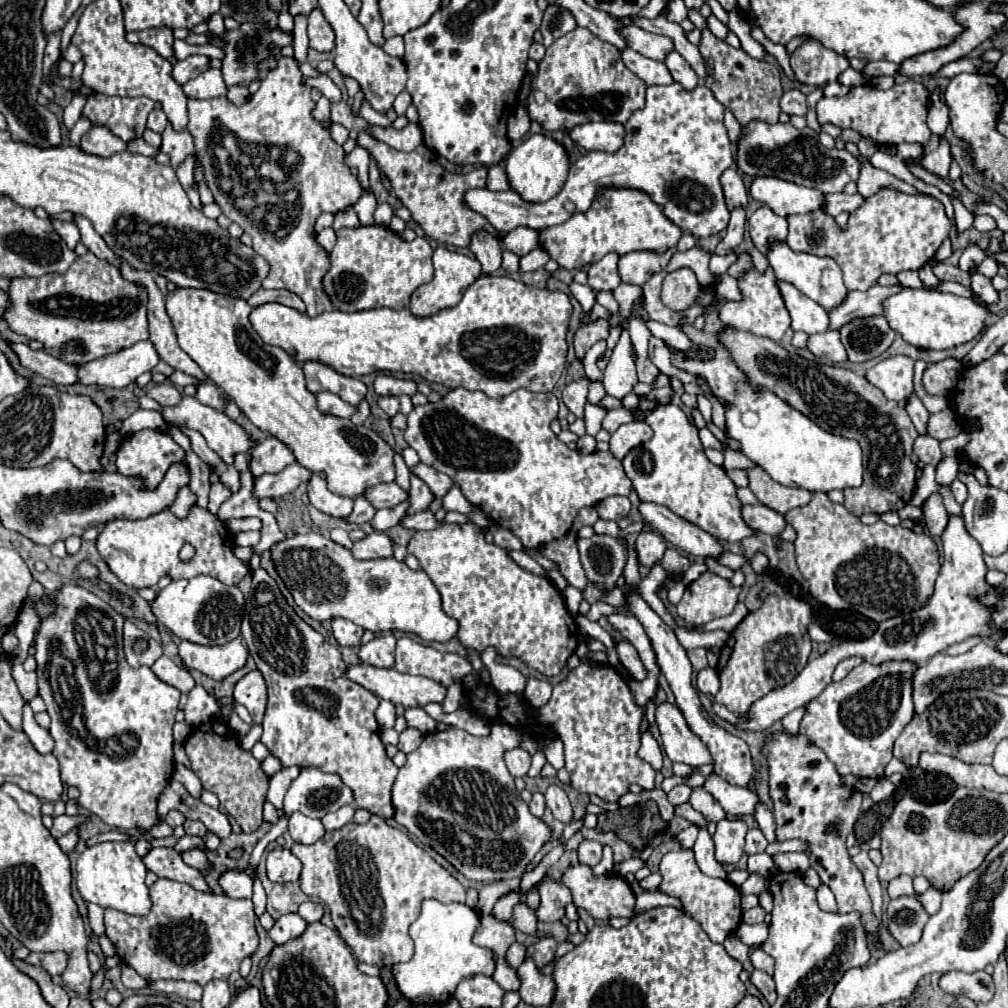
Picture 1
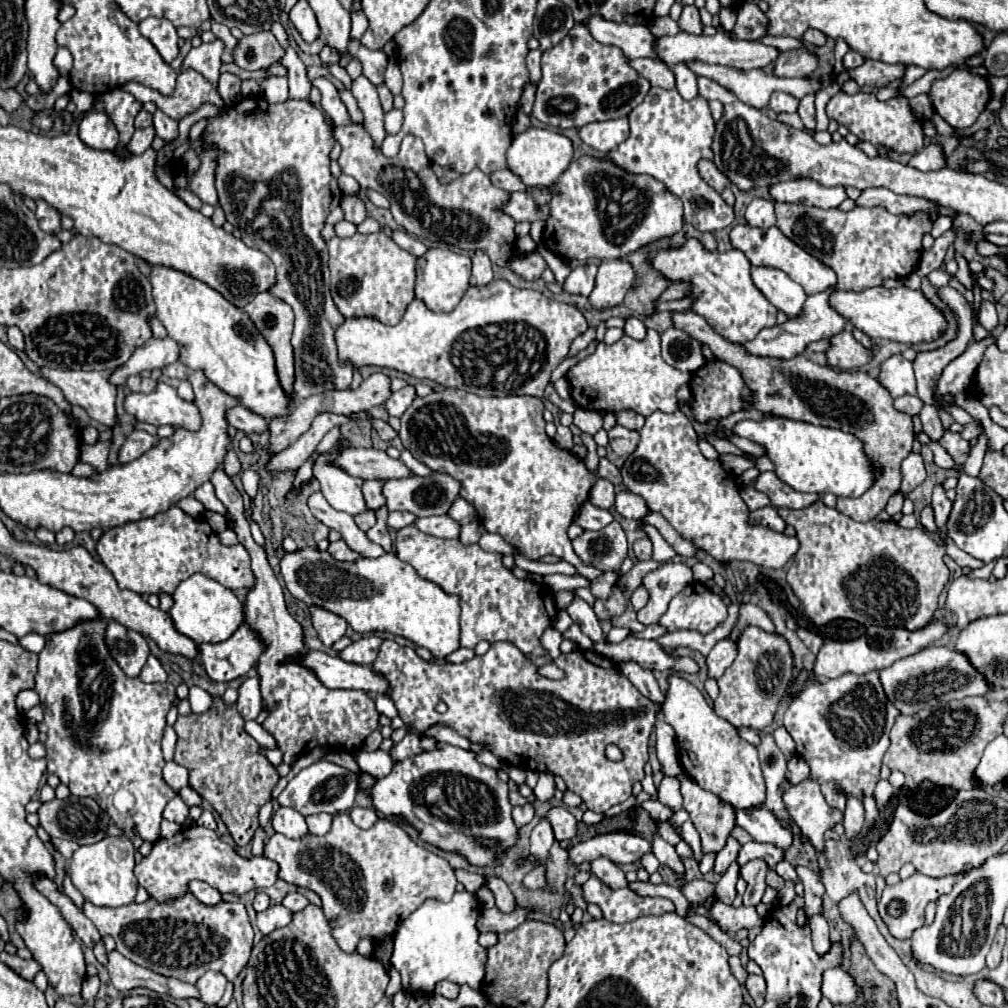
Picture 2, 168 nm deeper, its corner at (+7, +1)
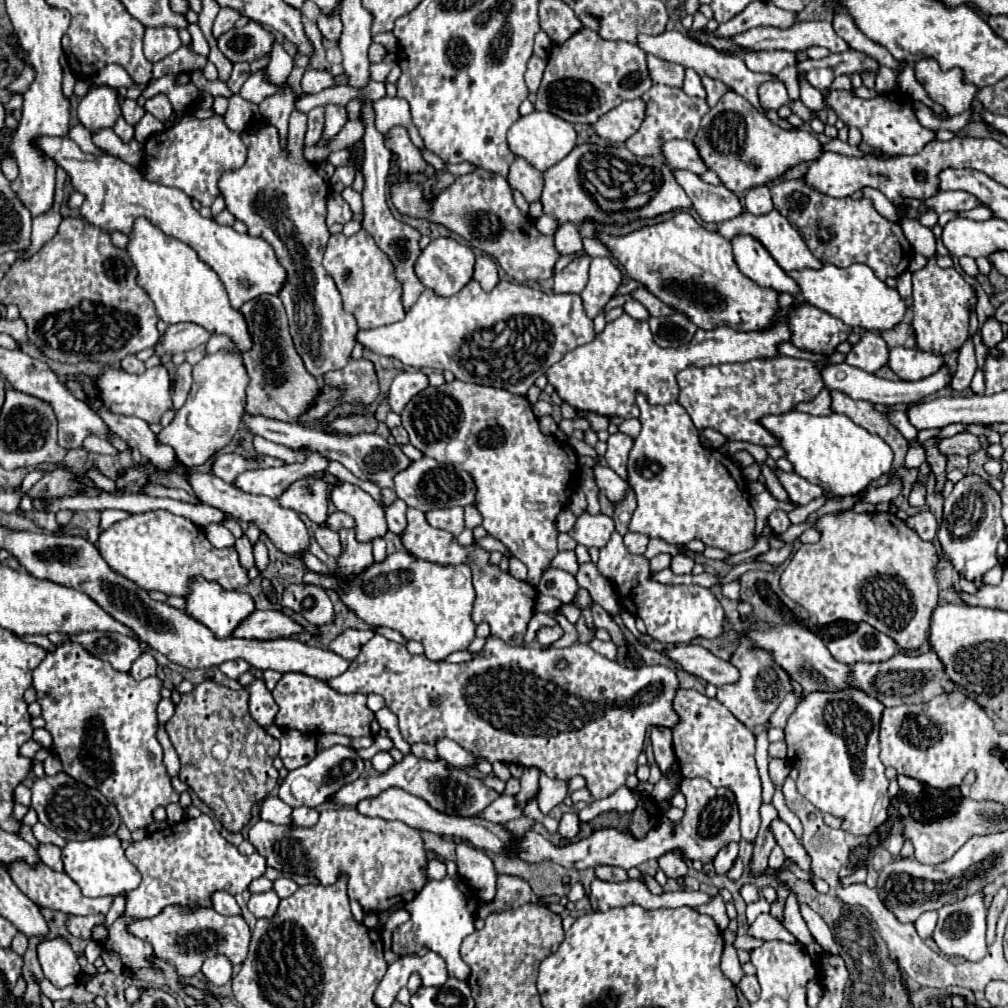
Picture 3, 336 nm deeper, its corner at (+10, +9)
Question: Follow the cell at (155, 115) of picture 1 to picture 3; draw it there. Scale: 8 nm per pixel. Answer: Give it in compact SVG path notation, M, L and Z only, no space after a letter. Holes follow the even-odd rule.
M126 98L126 100L122 100L122 116L126 118L128 124L136 126L136 124L140 122L140 118L144 116L144 108L140 108L140 106L136 104L136 100Z

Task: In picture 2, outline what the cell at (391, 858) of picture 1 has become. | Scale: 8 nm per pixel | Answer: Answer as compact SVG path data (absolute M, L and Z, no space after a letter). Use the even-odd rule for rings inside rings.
M347 812L337 814L333 818L333 828L321 838L307 834L299 840L293 840L281 834L273 834L265 842L265 856L279 864L279 878L283 878L289 884L309 888L323 900L323 912L329 920L333 938L339 944L339 948L349 954L357 952L357 944L365 936L369 936L375 944L391 938L401 926L401 920L415 912L427 898L449 902L455 894L457 884L455 872L447 864L447 860L417 846L407 836L407 832L401 830L397 824L391 824L391 820L381 818L369 830L363 830L351 822Z

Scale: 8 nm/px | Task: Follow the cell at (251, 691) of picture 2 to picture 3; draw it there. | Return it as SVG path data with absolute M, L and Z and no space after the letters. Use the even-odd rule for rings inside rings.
M254 680L248 686L250 692L250 714L262 726L274 726L274 718L278 714L278 704L274 702L270 690L262 680Z

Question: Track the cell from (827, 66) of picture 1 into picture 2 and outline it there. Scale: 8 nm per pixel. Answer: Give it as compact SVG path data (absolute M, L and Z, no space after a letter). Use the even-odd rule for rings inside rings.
M807 48L781 52L775 62L775 74L783 78L809 78L817 70L819 60Z

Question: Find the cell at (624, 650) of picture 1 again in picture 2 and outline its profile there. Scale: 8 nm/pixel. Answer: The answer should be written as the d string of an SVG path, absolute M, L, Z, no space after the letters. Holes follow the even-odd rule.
M575 598L575 602L567 608L567 612L573 618L573 622L577 622L581 626L583 634L587 634L593 642L607 642L609 644L607 636L603 634L603 630L599 626L599 620L597 620L593 608L587 602L583 602L581 598Z

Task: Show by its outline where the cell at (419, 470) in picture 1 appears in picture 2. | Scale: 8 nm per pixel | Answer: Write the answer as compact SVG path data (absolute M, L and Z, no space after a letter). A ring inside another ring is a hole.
M347 448L335 464L341 464L351 476L363 480L393 480L415 476L401 460L389 458L377 448Z

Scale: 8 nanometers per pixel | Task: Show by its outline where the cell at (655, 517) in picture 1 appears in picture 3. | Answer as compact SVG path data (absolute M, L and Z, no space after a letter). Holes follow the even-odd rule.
M594 466L594 482L600 490L600 494L606 494L610 502L618 502L622 500L622 496L626 494L628 482L622 480L614 470L610 470L608 466Z

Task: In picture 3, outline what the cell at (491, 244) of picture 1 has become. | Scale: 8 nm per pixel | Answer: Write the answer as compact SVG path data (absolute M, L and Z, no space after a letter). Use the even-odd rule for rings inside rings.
M480 256L476 258L476 270L474 270L474 280L480 282L480 286L490 292L498 282L498 266L490 256Z

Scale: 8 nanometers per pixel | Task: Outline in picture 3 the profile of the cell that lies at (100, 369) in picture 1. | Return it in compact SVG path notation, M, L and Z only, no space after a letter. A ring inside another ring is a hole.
M180 322L168 326L168 330L162 334L160 342L156 344L156 354L178 354L186 350L194 350L200 344L206 344L210 340L212 332L206 328L192 324L192 322Z

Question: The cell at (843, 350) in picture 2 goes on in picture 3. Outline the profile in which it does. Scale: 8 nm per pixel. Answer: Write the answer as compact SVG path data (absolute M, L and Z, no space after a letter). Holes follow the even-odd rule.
M864 332L860 342L852 346L846 362L864 372L876 372L888 362L888 346L878 332Z

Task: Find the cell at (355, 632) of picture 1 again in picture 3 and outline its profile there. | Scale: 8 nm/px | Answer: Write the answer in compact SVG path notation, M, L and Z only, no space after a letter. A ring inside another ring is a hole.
M290 584L282 592L282 606L302 614L314 626L324 626L334 620L332 602L322 586Z

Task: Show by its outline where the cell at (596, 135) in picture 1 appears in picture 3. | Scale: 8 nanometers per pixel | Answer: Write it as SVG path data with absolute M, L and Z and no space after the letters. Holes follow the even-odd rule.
M642 98L622 102L620 106L610 110L608 114L604 114L594 124L594 130L596 130L596 134L600 138L606 138L606 140L622 144L632 134L638 132L638 128L644 122L644 112L646 112L646 104L644 104Z

